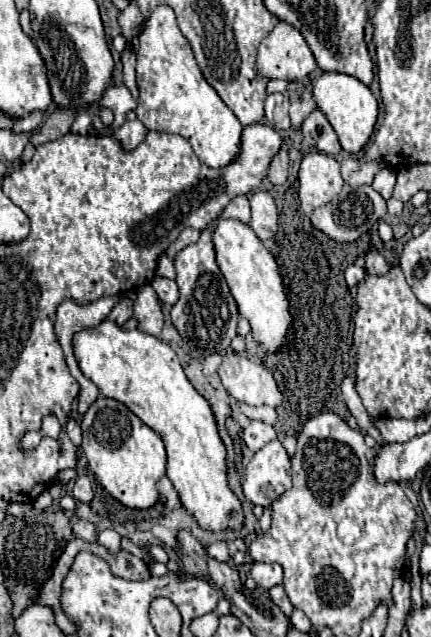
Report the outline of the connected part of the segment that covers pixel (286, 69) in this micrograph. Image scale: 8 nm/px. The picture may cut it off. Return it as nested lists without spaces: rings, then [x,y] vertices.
[[[279,22],[259,44],[257,70],[265,78],[281,78],[287,82],[303,80],[315,68],[317,62],[301,32],[287,22]]]

